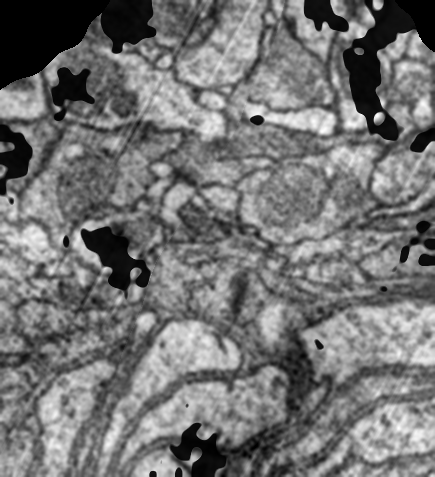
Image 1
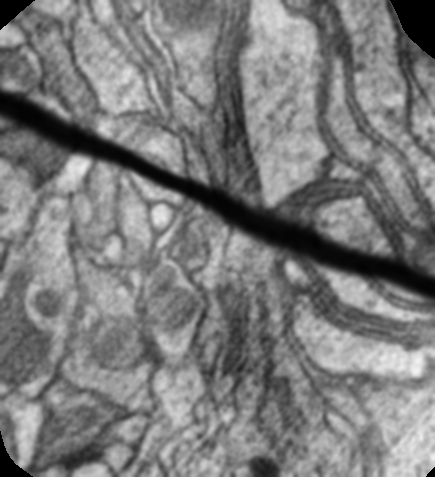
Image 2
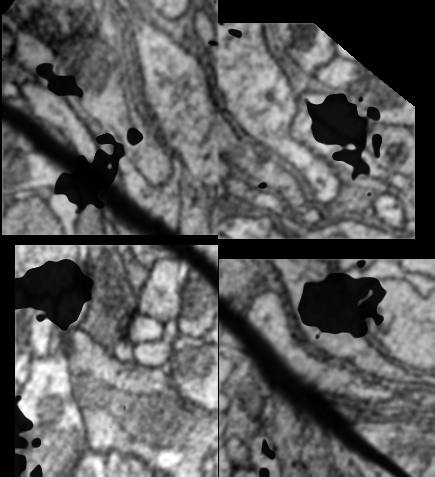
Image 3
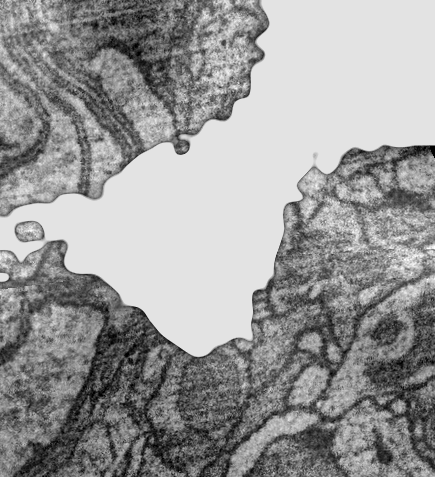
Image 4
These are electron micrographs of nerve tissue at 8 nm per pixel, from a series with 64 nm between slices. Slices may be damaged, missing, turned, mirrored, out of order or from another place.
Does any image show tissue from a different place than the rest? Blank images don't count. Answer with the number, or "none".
none

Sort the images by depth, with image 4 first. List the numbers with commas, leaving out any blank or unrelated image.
4, 2, 1, 3

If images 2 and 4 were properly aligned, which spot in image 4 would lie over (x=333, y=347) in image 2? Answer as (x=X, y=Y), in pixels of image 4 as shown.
(x=153, y=125)

